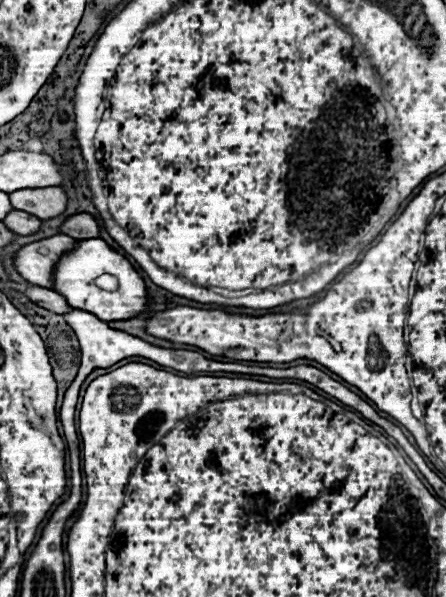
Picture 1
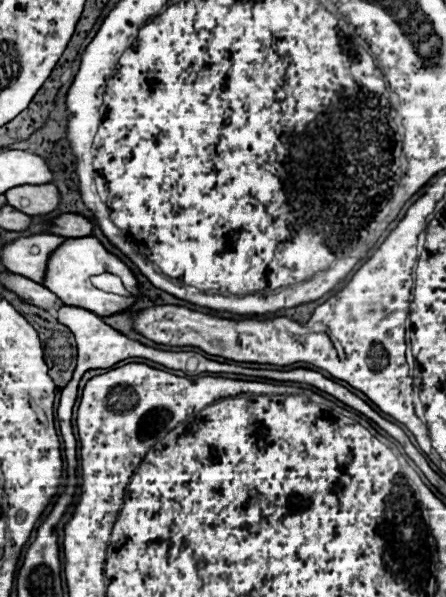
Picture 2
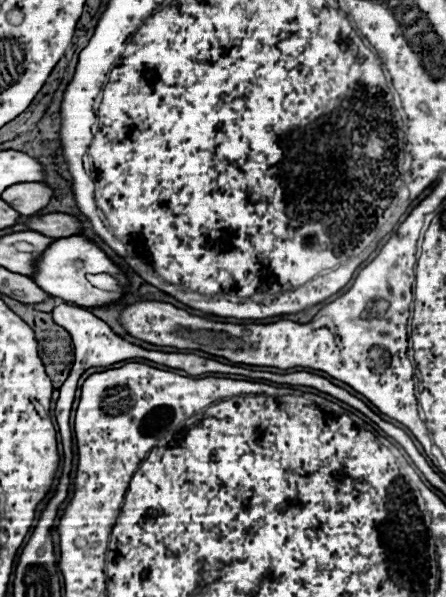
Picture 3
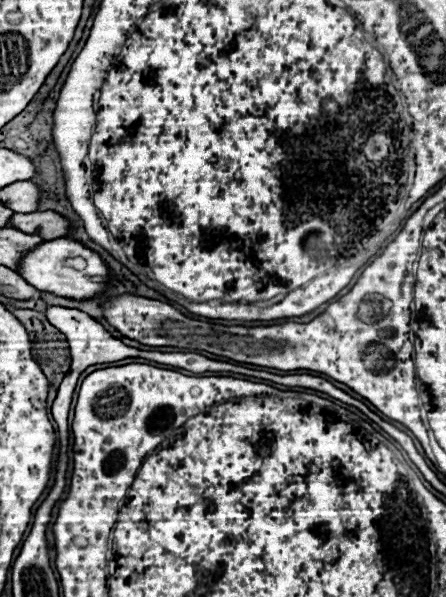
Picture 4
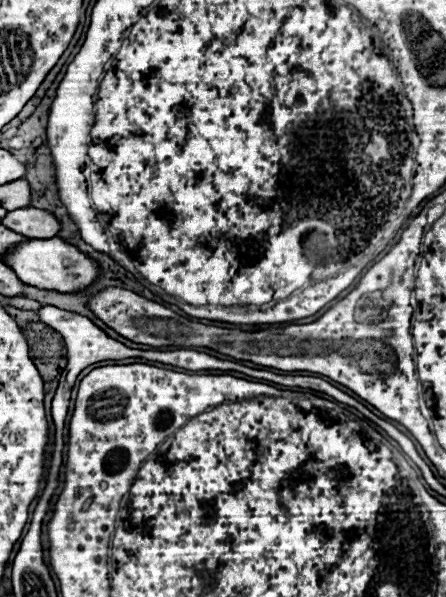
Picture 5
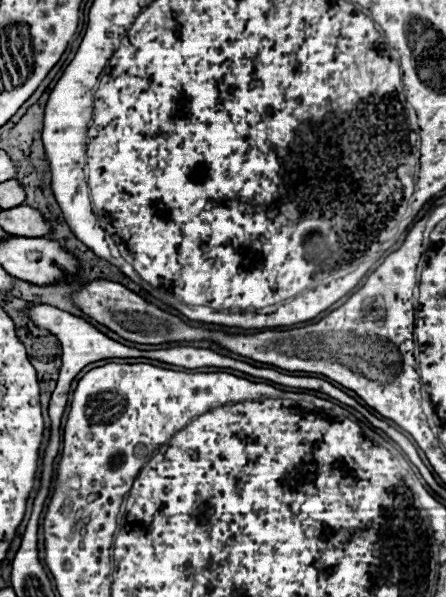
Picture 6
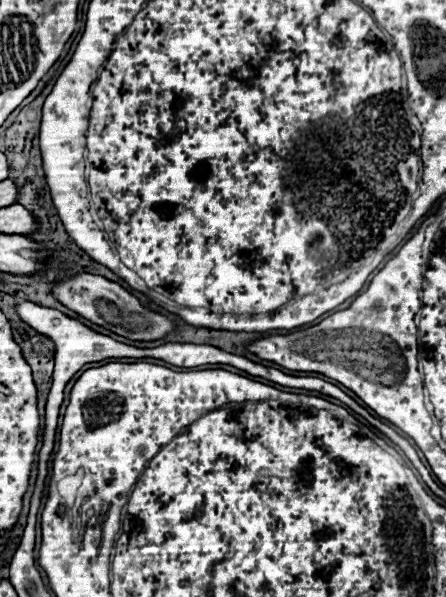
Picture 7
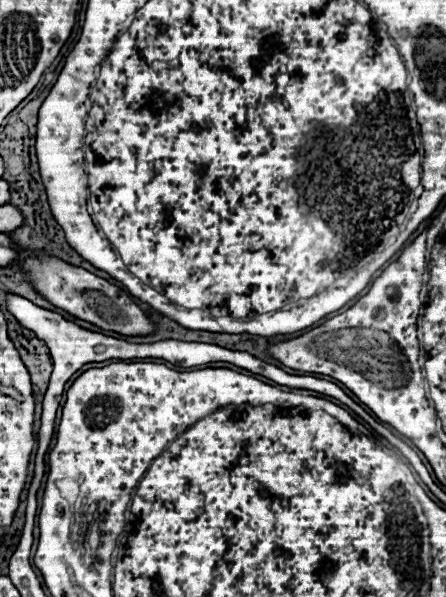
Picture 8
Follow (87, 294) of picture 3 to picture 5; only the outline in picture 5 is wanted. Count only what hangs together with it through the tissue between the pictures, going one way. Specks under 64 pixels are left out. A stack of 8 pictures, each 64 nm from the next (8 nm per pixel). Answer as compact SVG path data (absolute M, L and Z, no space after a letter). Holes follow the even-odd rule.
M32 238L32 240L20 242L12 250L8 250L8 254L4 254L4 262L24 284L44 288L44 290L58 290L58 292L86 290L98 276L98 264L86 258L76 246L66 244L60 238L48 238L48 240Z

